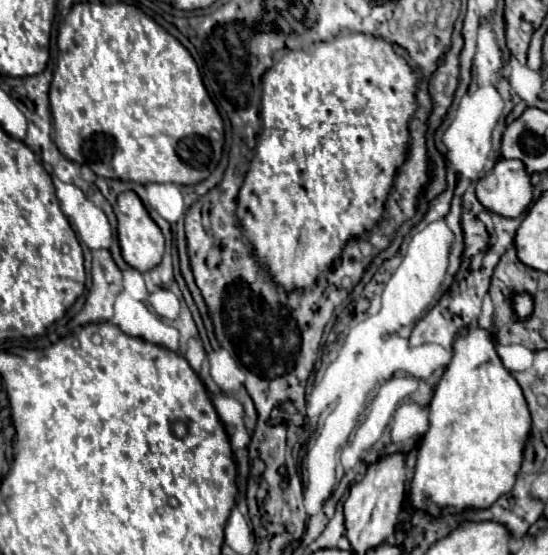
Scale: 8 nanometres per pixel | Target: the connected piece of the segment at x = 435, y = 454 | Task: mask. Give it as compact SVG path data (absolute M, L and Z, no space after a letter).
M473 326L455 338L453 358L445 368L429 404L429 424L431 428L425 444L419 448L411 480L409 498L413 510L427 510L433 516L443 516L469 506L489 508L501 492L509 492L509 488L513 488L517 468L521 466L521 448L525 446L525 436L529 434L529 410L525 408L521 386L513 380L495 350L491 328Z

